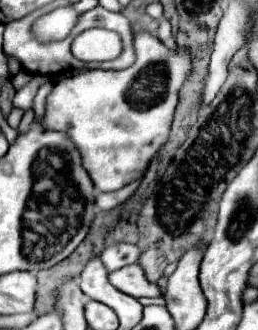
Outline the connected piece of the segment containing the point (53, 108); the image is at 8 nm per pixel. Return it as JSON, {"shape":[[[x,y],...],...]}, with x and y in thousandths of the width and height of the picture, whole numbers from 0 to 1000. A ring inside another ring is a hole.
{"shape":[[[512,88],[527,112],[527,185],[473,215],[318,215],[209,252],[186,300],[171,379],[209,397],[248,397],[279,415],[318,464],[318,494],[380,579],[457,579],[543,542],[620,445],[651,427],[659,379],[690,318],[690,282],[744,221],[744,161],[729,148],[659,148],[605,106],[558,88]]]}

